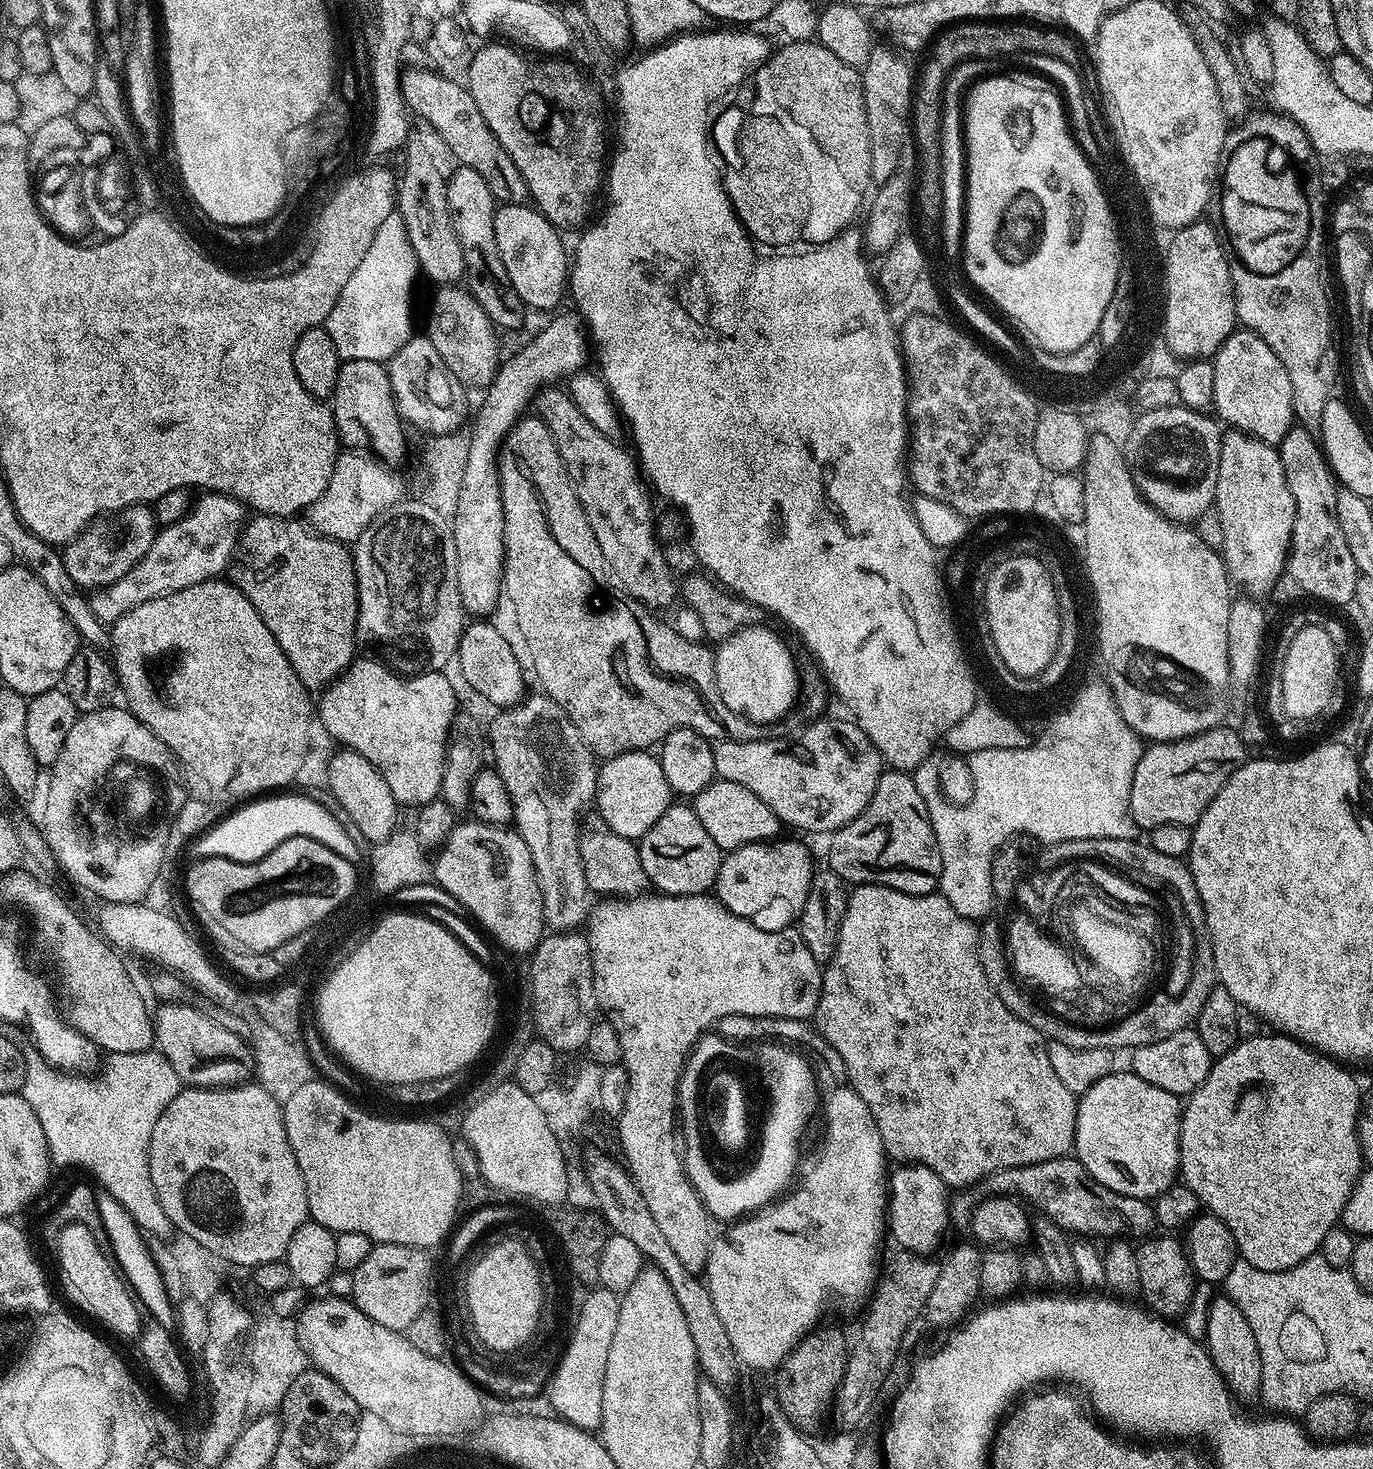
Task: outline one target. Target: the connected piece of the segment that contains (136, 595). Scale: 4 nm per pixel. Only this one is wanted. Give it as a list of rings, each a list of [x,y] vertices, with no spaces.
[[[222,493],[199,495],[187,515],[177,523],[165,525],[157,533],[150,550],[142,562],[130,570],[130,574],[122,574],[122,578],[109,588],[91,593],[88,600],[90,610],[98,614],[103,624],[111,626],[122,618],[122,614],[130,614],[134,606],[142,606],[142,602],[217,579],[227,571],[235,557],[246,520],[244,512],[245,505],[232,496]]]

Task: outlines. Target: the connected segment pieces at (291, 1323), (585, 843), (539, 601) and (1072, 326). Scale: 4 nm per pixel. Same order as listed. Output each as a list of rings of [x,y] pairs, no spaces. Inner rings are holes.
[[[297,1313],[295,1317],[276,1317],[271,1315],[267,1321],[257,1321],[256,1328],[252,1332],[252,1345],[254,1346],[254,1360],[256,1370],[253,1382],[250,1386],[249,1407],[256,1412],[271,1413],[281,1407],[295,1378],[303,1371],[309,1369],[309,1347],[301,1336],[301,1325],[304,1315]]]
[[[598,814],[583,817],[580,825],[580,853],[586,874],[589,893],[600,898],[631,898],[642,896],[649,891],[650,885],[646,870],[642,870],[642,858],[637,841],[614,834],[610,826]]]
[[[532,414],[525,415],[508,432],[504,444],[507,450],[501,451],[496,465],[504,515],[502,592],[506,600],[512,603],[516,628],[524,639],[532,668],[544,687],[541,688],[543,695],[550,697],[572,719],[578,734],[587,742],[588,749],[600,758],[655,749],[661,740],[679,728],[693,728],[696,732],[707,733],[708,704],[720,704],[713,649],[687,640],[682,633],[663,624],[656,617],[659,615],[653,614],[645,604],[629,599],[627,607],[599,594],[597,581],[592,580],[582,566],[578,566],[578,562],[584,562],[594,568],[592,562],[600,562],[602,556],[594,556],[596,552],[602,552],[598,547],[598,538],[594,538],[594,530],[586,518],[586,510],[582,510],[582,502],[578,502],[578,494],[574,494],[562,454],[558,454],[558,446],[554,446],[550,430],[546,430],[539,418]],[[516,458],[524,464],[528,476],[520,469]],[[648,660],[662,675],[673,676],[676,680],[667,680],[664,676],[648,672]]]
[[[1018,74],[1008,76],[985,75],[976,81],[968,89],[968,95],[964,98],[964,151],[971,157],[970,164],[966,167],[966,203],[964,206],[964,258],[962,254],[962,268],[966,276],[972,279],[972,288],[975,291],[996,296],[995,304],[1004,304],[1006,316],[1012,314],[1009,321],[1015,325],[1024,325],[1035,334],[1040,342],[1048,350],[1058,350],[1064,353],[1078,350],[1083,346],[1099,328],[1099,323],[1110,305],[1111,296],[1115,292],[1115,284],[1118,282],[1116,273],[1116,251],[1114,239],[1114,218],[1112,217],[1112,205],[1109,197],[1102,187],[1102,181],[1093,167],[1085,149],[1076,145],[1072,132],[1068,129],[1068,120],[1064,117],[1064,108],[1060,105],[1057,89],[1051,83],[1045,82],[1040,88],[1036,83],[1041,77],[1036,74],[1020,74],[1020,86],[1018,86]]]

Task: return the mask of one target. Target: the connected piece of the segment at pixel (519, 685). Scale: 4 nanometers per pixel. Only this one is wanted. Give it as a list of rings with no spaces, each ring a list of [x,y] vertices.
[[[476,618],[465,623],[464,633],[460,636],[460,645],[454,657],[460,663],[460,676],[481,696],[493,704],[493,709],[513,708],[525,699],[524,672],[520,669],[520,660],[512,649],[512,644],[484,618]]]

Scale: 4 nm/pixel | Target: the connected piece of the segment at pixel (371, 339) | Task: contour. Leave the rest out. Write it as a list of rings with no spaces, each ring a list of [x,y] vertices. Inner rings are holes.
[[[393,210],[390,218],[382,222],[378,234],[374,234],[374,242],[370,242],[370,250],[362,257],[358,270],[350,277],[350,282],[342,286],[342,294],[338,302],[334,302],[334,310],[330,310],[326,327],[330,338],[334,341],[334,350],[338,350],[341,361],[365,360],[366,362],[387,362],[392,359],[406,342],[414,335],[412,329],[412,291],[416,288],[416,255],[410,246],[410,238],[406,234],[406,222]]]

